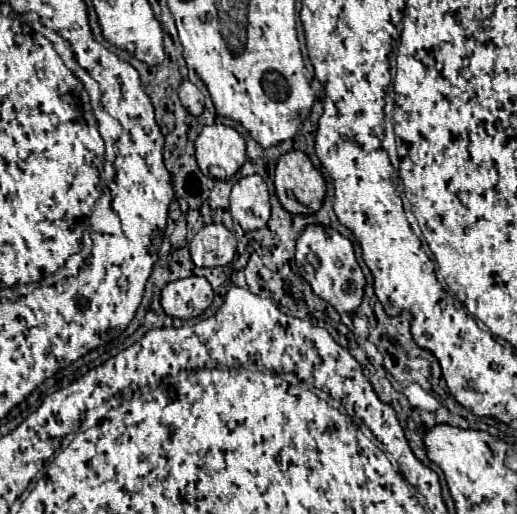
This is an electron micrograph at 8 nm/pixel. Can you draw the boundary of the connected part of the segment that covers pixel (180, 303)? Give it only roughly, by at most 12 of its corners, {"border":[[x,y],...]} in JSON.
{"border":[[204,277],[170,281],[160,295],[166,315],[198,317],[212,303]]}

